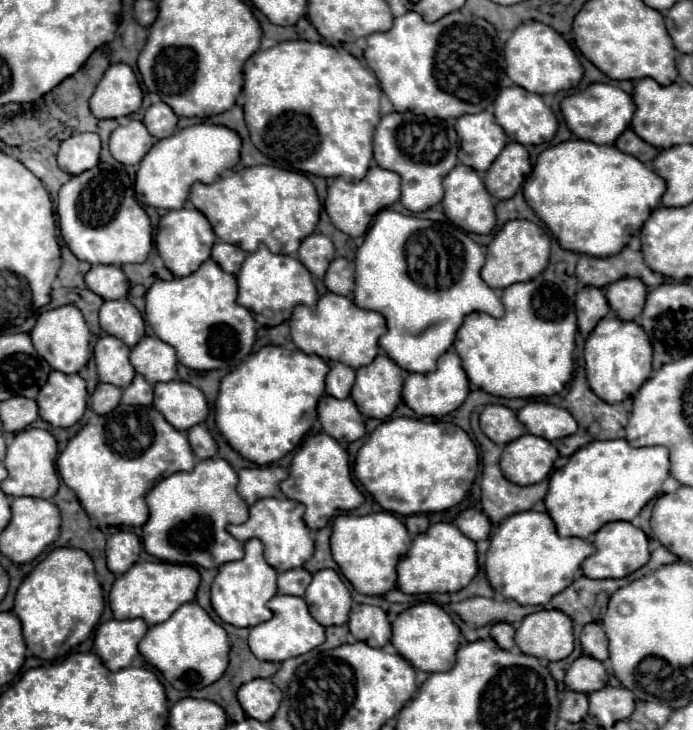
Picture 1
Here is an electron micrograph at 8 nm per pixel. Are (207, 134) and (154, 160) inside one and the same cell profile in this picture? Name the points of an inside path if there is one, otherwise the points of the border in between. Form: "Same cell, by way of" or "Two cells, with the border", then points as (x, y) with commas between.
Same cell, by way of (171, 165)

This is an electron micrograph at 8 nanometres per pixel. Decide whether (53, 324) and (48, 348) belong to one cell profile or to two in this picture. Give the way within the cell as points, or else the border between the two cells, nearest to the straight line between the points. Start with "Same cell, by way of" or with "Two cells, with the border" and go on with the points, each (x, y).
Same cell, by way of (46, 338)

